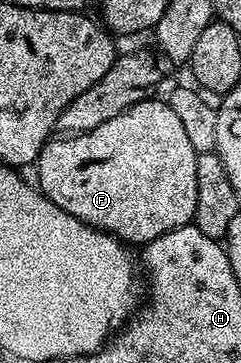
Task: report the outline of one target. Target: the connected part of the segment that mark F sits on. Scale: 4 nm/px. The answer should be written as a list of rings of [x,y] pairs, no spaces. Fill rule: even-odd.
[[[166,100],[138,101],[133,107],[121,111],[121,115],[113,115],[113,119],[101,123],[101,127],[93,127],[93,131],[60,138],[60,141],[48,141],[39,152],[37,185],[48,199],[61,207],[61,211],[131,247],[142,247],[165,235],[165,231],[194,222],[197,211],[197,154],[193,143],[189,143],[189,135],[181,119],[177,119],[177,114]]]

